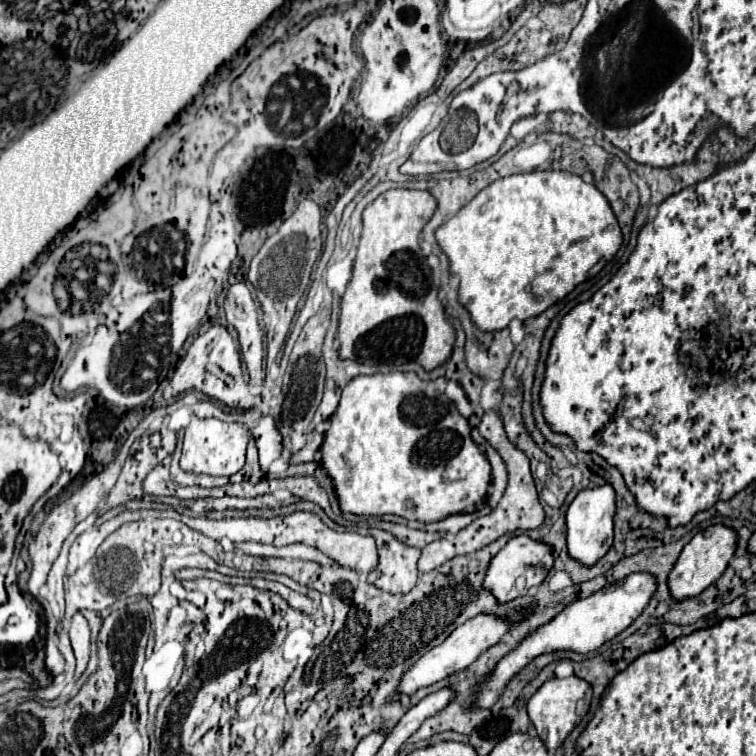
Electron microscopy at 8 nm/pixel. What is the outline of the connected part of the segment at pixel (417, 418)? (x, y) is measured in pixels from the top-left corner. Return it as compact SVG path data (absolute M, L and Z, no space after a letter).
M415 372L355 376L343 388L321 454L321 464L333 480L339 508L357 516L397 514L407 520L437 522L451 514L473 512L491 482L491 466L471 440L469 422L459 414L453 400L445 396L445 378L425 382Z

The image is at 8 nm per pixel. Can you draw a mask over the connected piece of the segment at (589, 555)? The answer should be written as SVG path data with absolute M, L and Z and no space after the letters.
M605 484L593 490L583 490L575 496L567 510L567 552L579 564L595 566L613 544L613 514L615 514L615 490Z

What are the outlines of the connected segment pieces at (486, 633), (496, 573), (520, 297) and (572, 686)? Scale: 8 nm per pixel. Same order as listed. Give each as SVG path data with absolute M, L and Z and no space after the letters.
M479 614L479 616L471 618L471 620L467 620L463 626L455 628L439 646L433 646L417 662L413 662L409 670L403 672L403 676L401 676L399 684L397 684L397 692L401 696L411 696L413 692L417 692L423 686L431 686L431 684L455 674L459 670L465 670L471 662L477 660L479 654L483 654L487 648L497 644L507 632L509 632L507 620L491 616L491 614Z
M515 536L495 554L495 558L491 558L491 562L487 566L487 574L483 578L483 586L487 586L487 590L491 590L491 594L495 594L499 604L525 596L529 588L539 586L545 580L547 572L553 566L551 554L553 554L551 546L535 542L529 536Z
M533 170L533 172L527 172L527 174L511 174L511 176L495 180L493 184L483 188L471 202L467 202L441 228L437 228L435 238L437 238L439 248L447 254L449 272L459 278L459 302L467 308L467 312L471 314L473 324L479 326L479 330L491 330L491 332L507 328L507 324L513 318L529 320L529 318L535 318L537 314L545 312L549 306L559 302L563 296L567 296L579 282L595 276L615 256L615 252L619 250L619 246L623 242L621 228L619 228L619 224L615 220L615 214L613 214L609 202L605 200L605 196L593 184L585 182L581 176L575 176L571 172L561 172L561 170Z
M569 676L569 678L551 678L547 680L527 702L527 710L529 710L529 718L533 722L533 726L537 728L539 738L543 740L543 744L547 746L549 752L555 752L565 738L573 732L573 728L585 718L585 714L589 712L589 704L591 704L591 686L577 678L577 676Z

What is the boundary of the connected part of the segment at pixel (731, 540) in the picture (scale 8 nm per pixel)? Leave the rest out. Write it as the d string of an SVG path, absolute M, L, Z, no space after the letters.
M723 524L707 528L705 534L703 532L695 534L693 540L681 550L671 574L667 576L667 586L671 590L671 598L681 602L683 598L695 598L705 588L709 588L725 572L729 560L733 558L735 544L737 544L737 534Z

